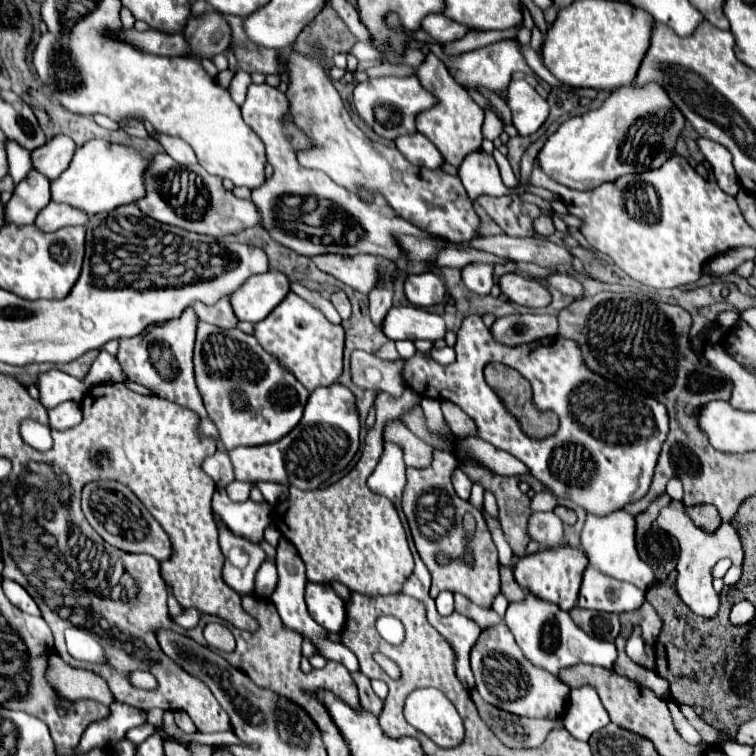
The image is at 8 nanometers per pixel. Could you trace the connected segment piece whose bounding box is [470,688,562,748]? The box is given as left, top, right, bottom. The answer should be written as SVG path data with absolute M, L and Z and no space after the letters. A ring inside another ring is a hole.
M474 688L470 692L472 702L476 704L476 710L480 718L488 724L488 728L496 734L496 738L506 744L508 748L538 748L544 744L550 730L562 728L562 720L534 720L534 718L522 718L514 716L506 710L500 710L492 704L486 704L478 690Z

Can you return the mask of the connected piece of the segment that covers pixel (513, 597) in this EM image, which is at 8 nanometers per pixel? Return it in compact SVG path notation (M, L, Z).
M514 556L512 558L512 566L502 566L500 564L500 582L502 582L502 594L506 596L506 600L508 602L522 602L524 598L526 598L526 594L524 594L524 590L516 584L516 580L514 580L514 576L512 576L512 572L514 572L514 566L516 566L516 562L518 562L518 556Z

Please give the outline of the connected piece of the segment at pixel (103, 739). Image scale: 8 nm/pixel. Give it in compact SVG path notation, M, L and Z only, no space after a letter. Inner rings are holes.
M114 702L110 706L110 718L92 722L86 732L82 734L78 752L88 752L96 746L100 748L112 748L116 742L122 740L126 730L146 724L146 712L132 708L128 704Z

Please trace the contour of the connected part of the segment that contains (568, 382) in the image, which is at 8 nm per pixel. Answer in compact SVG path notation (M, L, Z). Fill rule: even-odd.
M480 316L464 318L454 350L456 362L450 366L440 366L416 352L404 366L406 384L422 396L456 402L474 418L480 438L522 460L536 480L586 512L606 516L632 502L642 474L642 460L658 460L667 438L669 417L662 403L588 372L574 340L554 336L516 348L494 344L490 328L484 326ZM488 362L502 362L530 380L534 406L542 411L554 410L560 418L560 430L554 436L532 440L520 430L502 400L484 382L482 370Z

